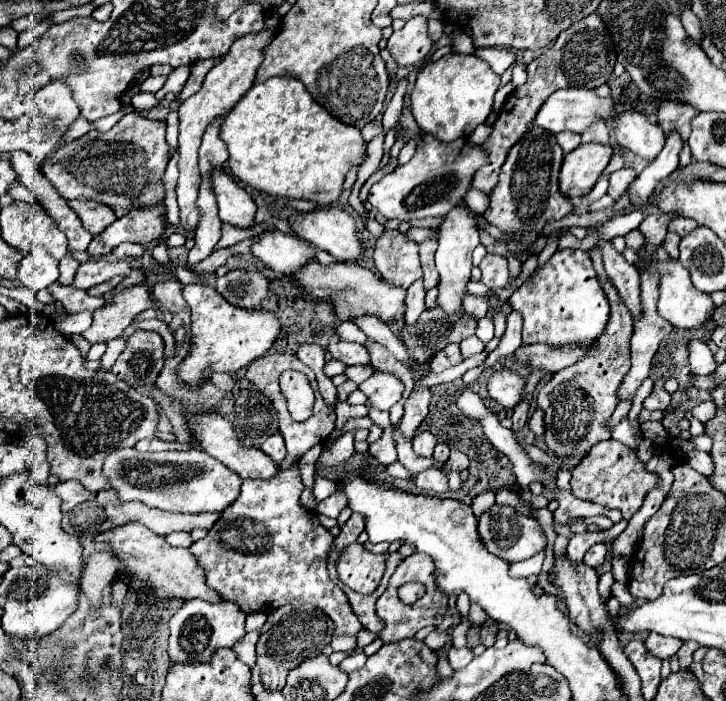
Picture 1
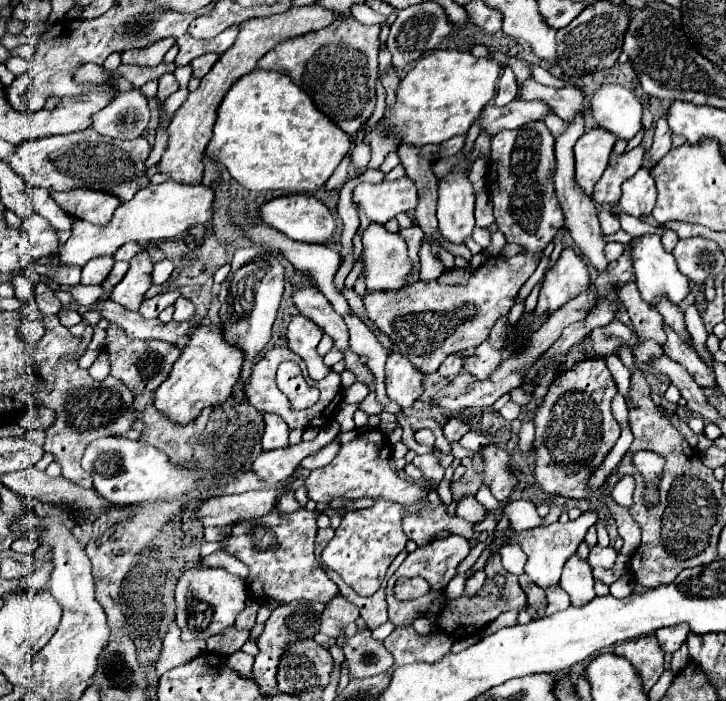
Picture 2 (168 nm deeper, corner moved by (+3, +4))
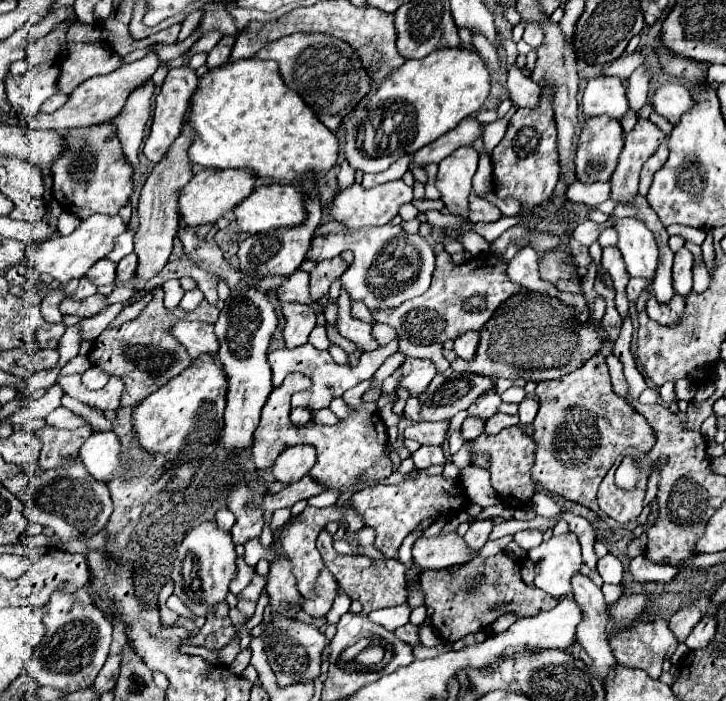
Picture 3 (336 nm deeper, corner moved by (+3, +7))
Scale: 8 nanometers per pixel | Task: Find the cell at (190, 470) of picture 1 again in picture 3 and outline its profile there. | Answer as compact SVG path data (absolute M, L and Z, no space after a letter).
M114 431L92 433L80 447L80 459L86 465L88 473L98 481L112 481L122 473L122 449Z

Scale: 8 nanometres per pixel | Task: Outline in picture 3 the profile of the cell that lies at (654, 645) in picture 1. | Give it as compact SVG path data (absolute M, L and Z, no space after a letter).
M684 607L684 609L676 611L668 623L670 623L670 629L676 635L676 639L684 641L688 637L688 633L694 629L694 625L700 621L700 617L702 617L702 613L698 607Z

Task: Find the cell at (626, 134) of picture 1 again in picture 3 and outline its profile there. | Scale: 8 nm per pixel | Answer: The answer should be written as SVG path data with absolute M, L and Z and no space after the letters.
M594 77L586 83L584 95L582 95L582 113L588 117L596 117L596 115L610 115L616 119L622 119L622 115L628 111L630 103L626 97L626 87L624 81L620 77Z

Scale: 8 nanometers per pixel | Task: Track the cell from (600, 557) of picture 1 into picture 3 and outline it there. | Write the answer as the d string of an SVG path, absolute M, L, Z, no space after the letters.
M606 555L606 557L602 557L600 561L598 561L598 571L600 571L600 575L602 575L602 579L604 579L604 583L612 583L612 585L620 585L620 581L622 581L622 565L620 565L620 561L614 557L614 555Z

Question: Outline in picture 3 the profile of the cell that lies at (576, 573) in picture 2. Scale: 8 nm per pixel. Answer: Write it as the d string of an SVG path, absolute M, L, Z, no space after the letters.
M578 573L572 579L574 599L582 609L582 621L576 627L576 639L582 649L590 655L594 671L604 681L612 667L616 667L616 657L608 645L608 607L600 587L596 587L588 577Z

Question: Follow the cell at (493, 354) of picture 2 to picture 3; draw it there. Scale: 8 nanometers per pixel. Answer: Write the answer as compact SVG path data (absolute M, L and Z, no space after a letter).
M468 331L468 333L460 335L460 337L454 341L454 353L456 353L458 357L470 361L470 359L476 355L478 341L480 341L480 333L476 333L476 331Z

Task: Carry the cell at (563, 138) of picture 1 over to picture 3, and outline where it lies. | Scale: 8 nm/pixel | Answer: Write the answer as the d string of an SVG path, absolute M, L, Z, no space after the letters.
M512 65L508 71L508 89L518 107L534 109L536 101L540 101L540 87L530 77L522 75L518 65Z

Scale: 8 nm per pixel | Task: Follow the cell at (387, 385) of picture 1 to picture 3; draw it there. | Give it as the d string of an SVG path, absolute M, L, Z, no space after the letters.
M408 357L402 363L402 371L404 371L404 377L400 385L406 387L412 397L418 397L420 393L424 393L424 389L430 385L434 375L438 373L436 365L430 359L414 359L414 357Z

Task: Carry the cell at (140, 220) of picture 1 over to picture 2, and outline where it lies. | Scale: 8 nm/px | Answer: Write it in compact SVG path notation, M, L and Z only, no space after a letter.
M174 180L164 184L150 184L148 188L140 190L128 204L120 204L114 212L114 218L106 226L88 224L84 220L74 220L70 240L60 248L58 256L52 258L50 264L76 264L84 266L94 256L108 256L114 254L122 244L134 242L158 242L168 240L174 236L182 236L188 232L192 224L206 224L212 218L212 202L214 192L206 186L182 186Z

